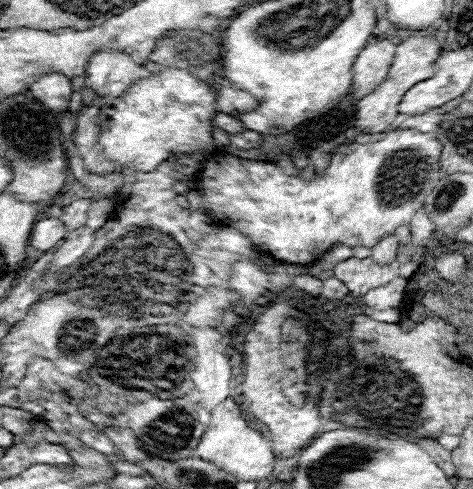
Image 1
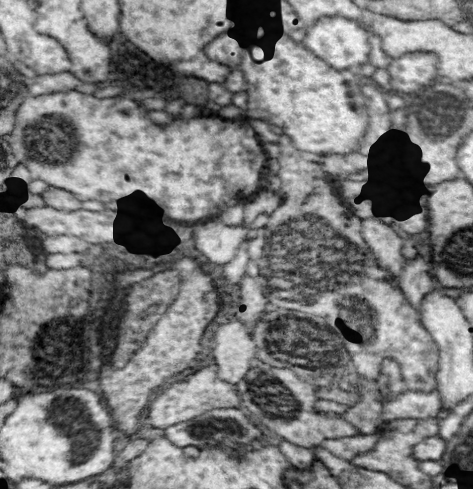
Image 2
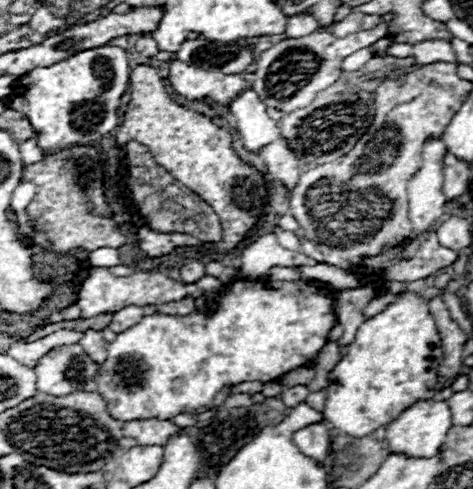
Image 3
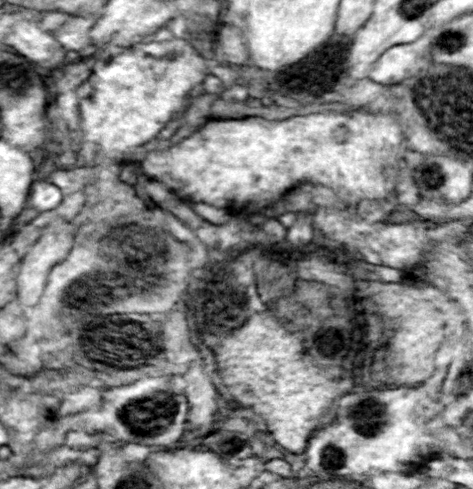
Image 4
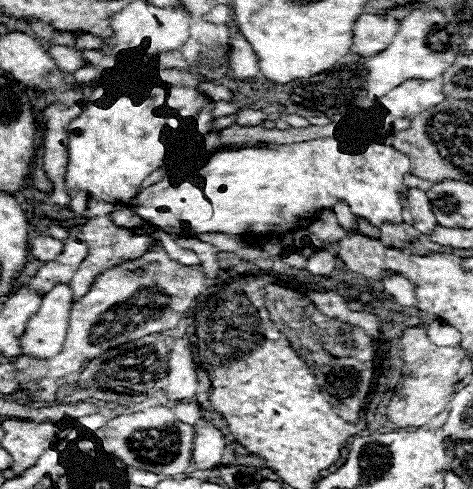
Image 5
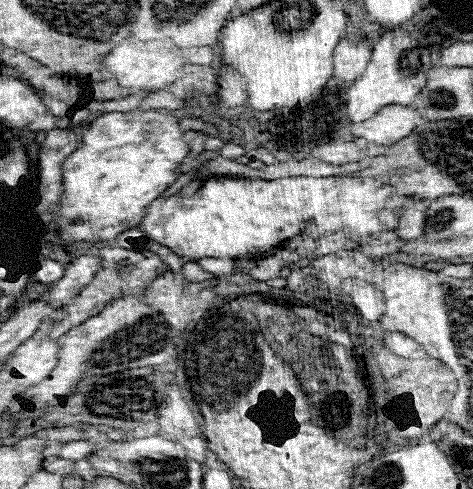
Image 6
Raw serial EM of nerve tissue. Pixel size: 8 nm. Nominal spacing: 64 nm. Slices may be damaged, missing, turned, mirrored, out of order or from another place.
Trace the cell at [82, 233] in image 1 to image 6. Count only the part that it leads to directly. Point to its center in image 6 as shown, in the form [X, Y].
[32, 362]

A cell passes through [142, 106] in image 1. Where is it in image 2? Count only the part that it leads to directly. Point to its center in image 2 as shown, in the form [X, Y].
[319, 108]

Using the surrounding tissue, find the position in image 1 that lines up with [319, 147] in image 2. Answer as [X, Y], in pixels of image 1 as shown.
[136, 167]

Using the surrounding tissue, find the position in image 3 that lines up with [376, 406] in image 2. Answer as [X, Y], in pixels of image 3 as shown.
[390, 56]

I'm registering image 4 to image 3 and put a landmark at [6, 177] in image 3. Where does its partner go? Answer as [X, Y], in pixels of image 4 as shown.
[459, 377]

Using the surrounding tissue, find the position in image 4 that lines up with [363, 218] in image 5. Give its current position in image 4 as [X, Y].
[343, 187]

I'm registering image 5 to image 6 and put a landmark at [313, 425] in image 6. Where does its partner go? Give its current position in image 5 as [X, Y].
[318, 390]

